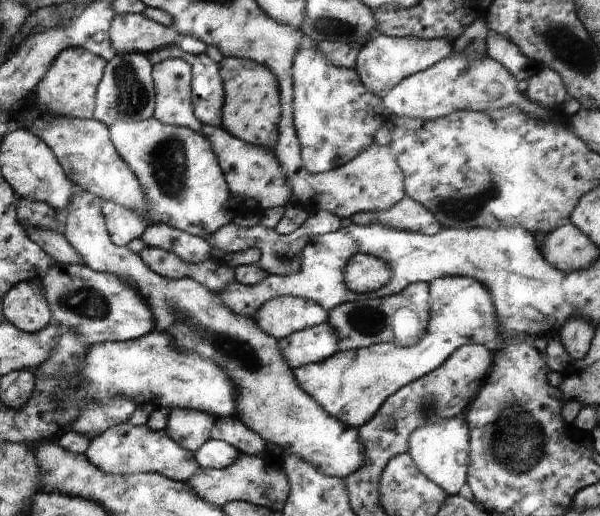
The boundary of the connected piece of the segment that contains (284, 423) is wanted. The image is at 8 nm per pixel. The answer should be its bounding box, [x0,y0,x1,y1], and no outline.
[66,189,365,478]

